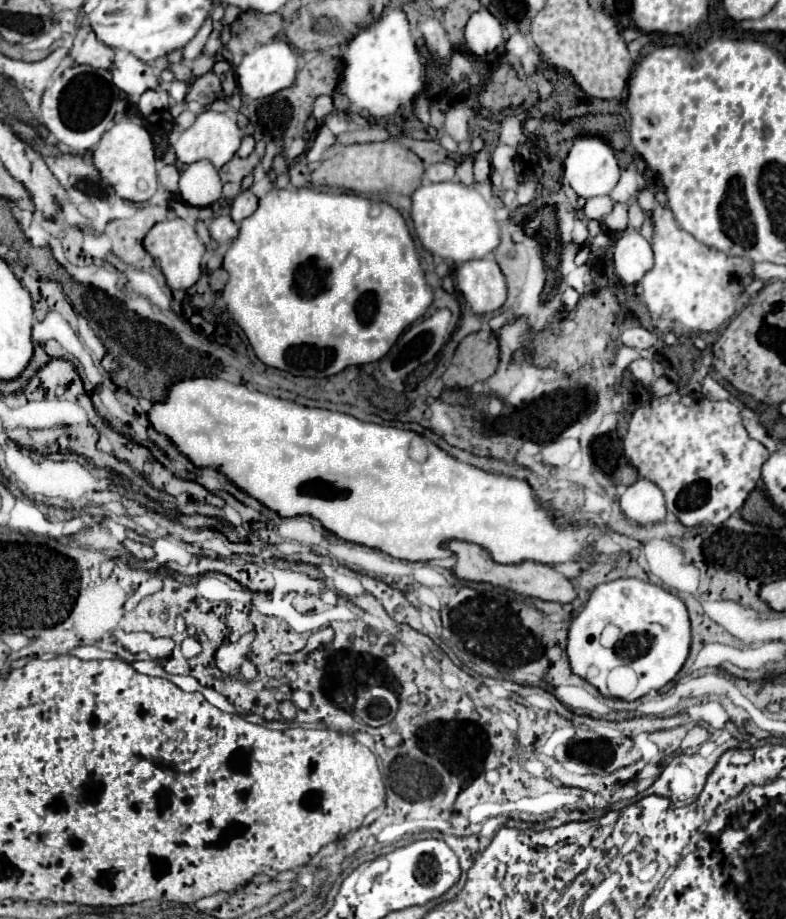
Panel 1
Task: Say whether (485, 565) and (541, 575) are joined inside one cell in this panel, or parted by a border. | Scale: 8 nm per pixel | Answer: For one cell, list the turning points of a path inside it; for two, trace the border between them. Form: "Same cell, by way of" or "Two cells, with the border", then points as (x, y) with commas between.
Same cell, by way of (513, 575)

